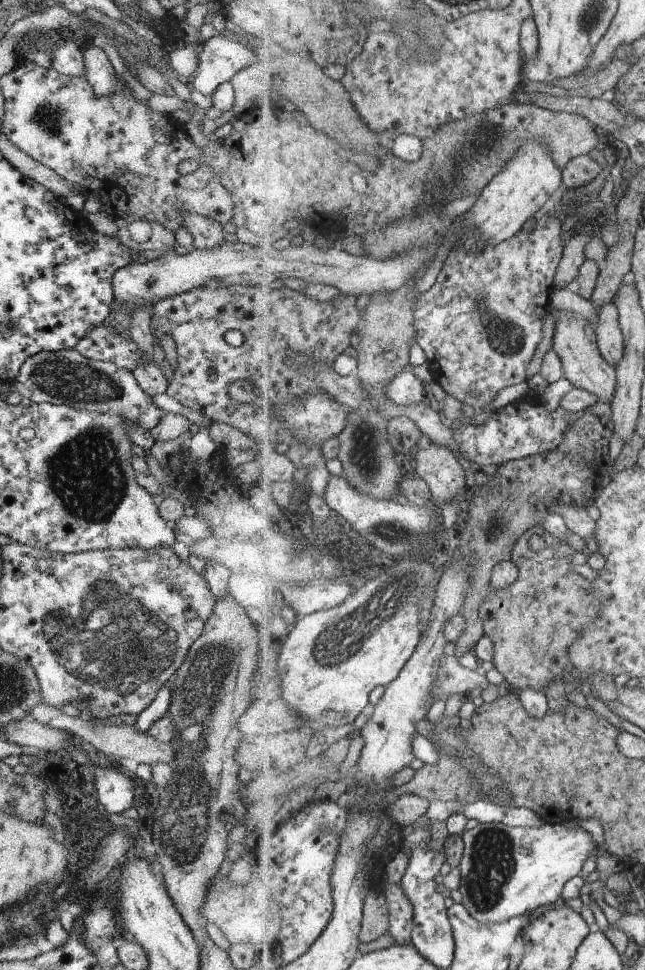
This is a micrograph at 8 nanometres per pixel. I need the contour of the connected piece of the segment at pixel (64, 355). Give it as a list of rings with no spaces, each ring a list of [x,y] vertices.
[[[74,348],[57,352],[38,352],[27,357],[20,366],[17,376],[12,383],[14,390],[23,398],[29,398],[32,403],[49,403],[52,405],[65,405],[75,410],[86,410],[104,413],[113,411],[125,417],[133,425],[141,426],[144,430],[151,430],[165,414],[155,403],[152,397],[145,394],[138,387],[133,375],[125,369],[117,368],[109,361],[90,361],[83,358]]]

